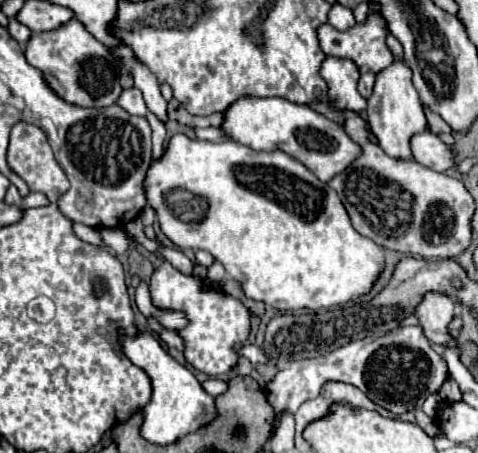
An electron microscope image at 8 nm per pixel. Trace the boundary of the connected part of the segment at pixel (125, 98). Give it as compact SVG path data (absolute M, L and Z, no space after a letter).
M124 89L120 99L116 101L122 109L126 109L130 115L146 115L146 103L142 99L142 93L138 89Z

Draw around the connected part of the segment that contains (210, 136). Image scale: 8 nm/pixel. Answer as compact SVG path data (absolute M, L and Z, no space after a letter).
M194 129L196 131L196 137L198 139L206 139L206 141L214 141L214 143L218 143L218 141L224 141L224 139L228 139L228 135L224 133L224 131L220 131L220 129Z

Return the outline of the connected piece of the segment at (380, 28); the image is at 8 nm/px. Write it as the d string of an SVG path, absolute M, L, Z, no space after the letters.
M374 1L370 3L370 13L368 13L366 21L364 21L364 23L356 23L352 29L344 31L344 33L336 31L330 23L324 23L324 25L318 27L318 39L320 39L322 51L324 51L328 57L352 59L352 61L358 65L358 69L360 69L362 73L366 73L368 69L378 73L378 71L386 69L386 67L392 63L394 57L392 57L392 53L390 53L390 49L388 49L388 45L386 45L386 35L388 35L388 33L390 33L390 31L388 31L388 23L386 23L386 19L382 17L380 5L374 3Z

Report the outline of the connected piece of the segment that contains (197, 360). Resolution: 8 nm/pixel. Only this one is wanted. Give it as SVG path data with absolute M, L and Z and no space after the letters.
M166 259L154 269L150 277L150 297L158 309L184 313L188 325L176 331L176 335L182 337L184 357L194 369L214 377L230 373L238 365L240 353L236 347L244 345L250 335L250 313L238 299L206 285L206 281L198 275L180 273Z

